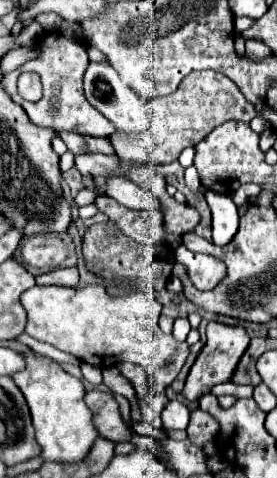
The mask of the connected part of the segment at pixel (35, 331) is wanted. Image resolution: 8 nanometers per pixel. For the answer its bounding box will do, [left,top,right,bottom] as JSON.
[22,279,190,429]

